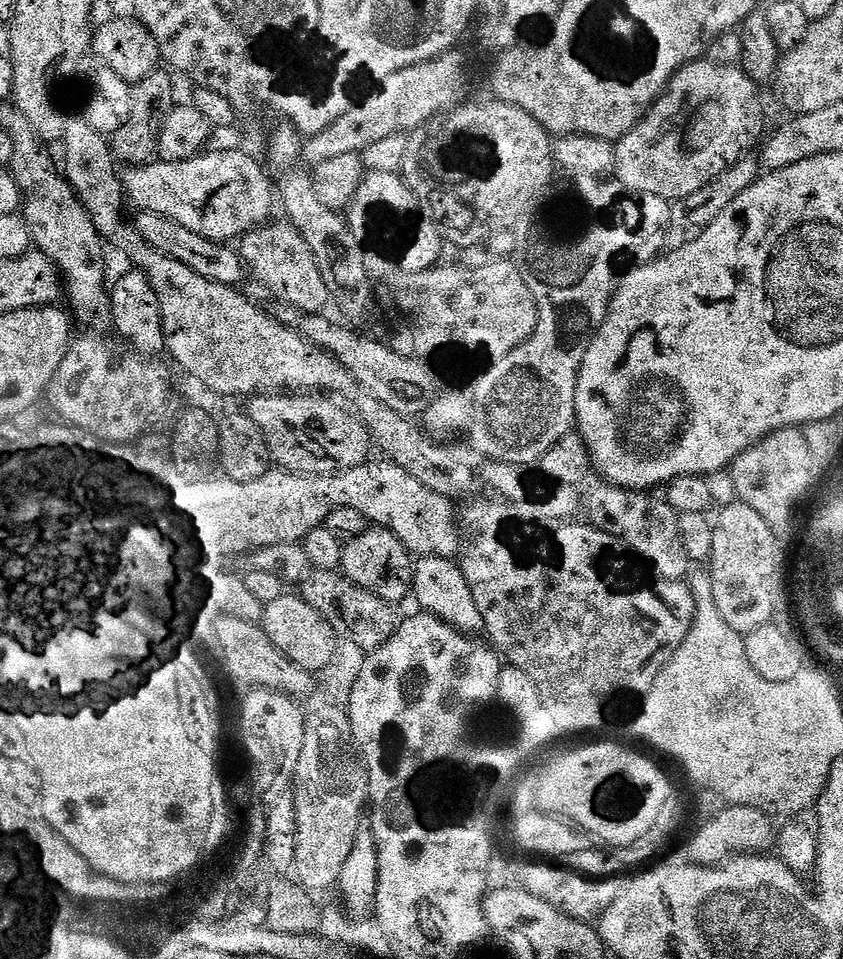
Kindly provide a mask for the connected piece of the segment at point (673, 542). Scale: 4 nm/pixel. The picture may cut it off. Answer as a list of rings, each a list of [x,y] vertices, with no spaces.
[[[600,482],[597,488],[592,488],[582,500],[582,512],[585,512],[587,523],[593,528],[601,528],[606,534],[615,536],[617,541],[629,553],[637,552],[661,580],[684,580],[693,567],[691,558],[686,554],[686,546],[682,546],[682,534],[680,533],[680,517],[678,513],[668,505],[667,499],[656,497],[644,490],[635,488],[619,488],[616,484]]]

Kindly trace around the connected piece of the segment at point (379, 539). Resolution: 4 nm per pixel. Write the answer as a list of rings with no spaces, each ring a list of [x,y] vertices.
[[[369,527],[368,531],[344,544],[344,553],[339,567],[362,590],[378,594],[386,603],[400,606],[404,599],[409,599],[412,591],[413,553],[390,530]]]

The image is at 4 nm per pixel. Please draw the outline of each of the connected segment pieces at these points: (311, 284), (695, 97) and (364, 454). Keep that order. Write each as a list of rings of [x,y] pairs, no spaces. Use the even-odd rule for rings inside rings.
[[[265,222],[258,228],[251,228],[238,240],[240,259],[244,261],[245,269],[264,288],[269,288],[281,304],[289,304],[300,312],[320,314],[330,304],[328,287],[322,282],[322,270],[318,270],[318,262],[314,262],[314,254],[298,234],[295,226],[287,222],[272,224]]]
[[[707,58],[685,64],[668,81],[668,87],[660,93],[644,117],[626,135],[615,141],[614,176],[628,187],[625,189],[629,193],[654,194],[669,202],[680,200],[686,194],[694,194],[694,190],[702,190],[706,182],[718,178],[722,170],[738,162],[741,156],[751,153],[752,143],[761,139],[764,112],[760,109],[760,96],[756,91],[756,81],[744,73],[743,67],[716,64]]]
[[[257,394],[247,401],[246,414],[262,430],[277,469],[323,474],[365,463],[374,448],[367,426],[339,402],[328,394]]]

